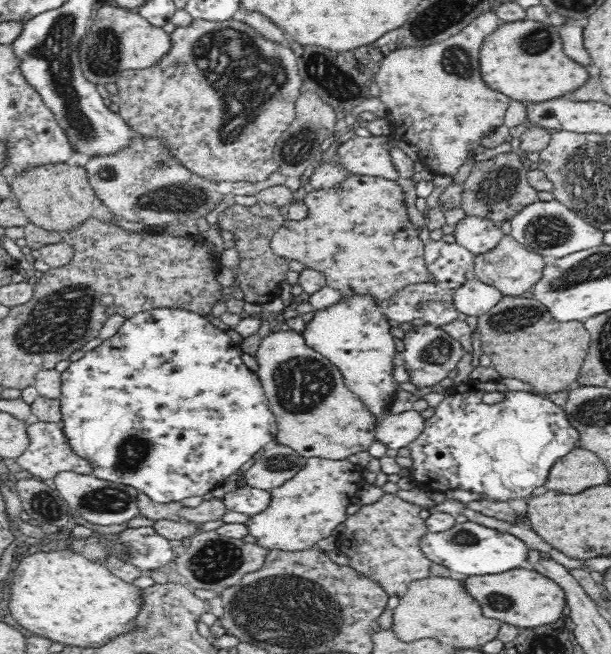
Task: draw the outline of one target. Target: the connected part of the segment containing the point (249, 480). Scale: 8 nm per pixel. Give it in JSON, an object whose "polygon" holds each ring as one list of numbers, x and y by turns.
{"polygon":[[277,443,268,446,259,459,243,477,246,485,267,491,286,484,308,461,292,448]]}

